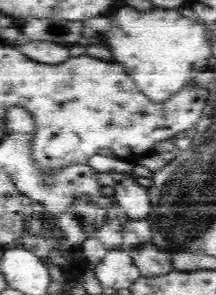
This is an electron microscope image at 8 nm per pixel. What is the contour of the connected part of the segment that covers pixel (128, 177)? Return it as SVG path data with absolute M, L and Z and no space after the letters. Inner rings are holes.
M125 174L124 179L114 186L114 200L129 220L143 220L151 210L151 199L147 187L135 181L133 174Z

